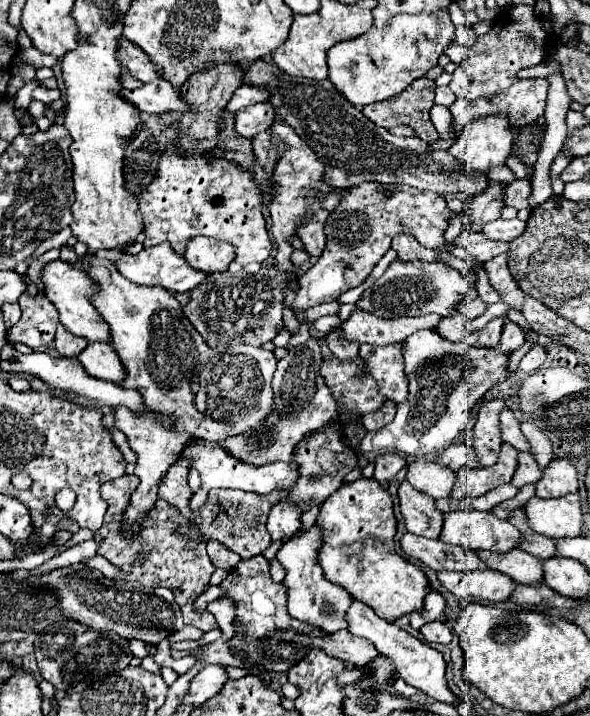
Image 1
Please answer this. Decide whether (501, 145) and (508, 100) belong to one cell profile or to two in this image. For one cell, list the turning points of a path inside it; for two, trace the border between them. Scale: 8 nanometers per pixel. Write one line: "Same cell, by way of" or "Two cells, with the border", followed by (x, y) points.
Two cells, with the border (448, 150), (465, 130), (465, 127), (469, 126), (470, 122), (478, 118), (488, 117), (489, 115), (505, 116), (509, 122), (510, 130), (515, 134)

